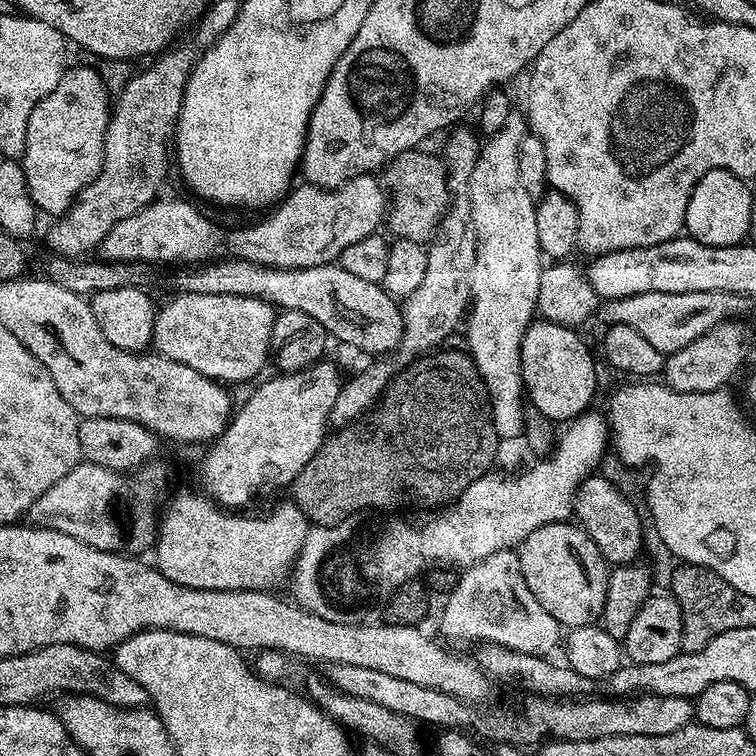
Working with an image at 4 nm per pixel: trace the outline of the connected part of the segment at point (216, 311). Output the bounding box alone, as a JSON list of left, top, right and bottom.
[151,292,278,382]

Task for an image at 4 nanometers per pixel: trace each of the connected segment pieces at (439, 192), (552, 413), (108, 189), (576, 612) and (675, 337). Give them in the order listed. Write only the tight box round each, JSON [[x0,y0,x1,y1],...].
[[386,150,450,245],[520,318,596,422],[48,46,194,258],[518,523,610,629],[602,292,750,354]]

